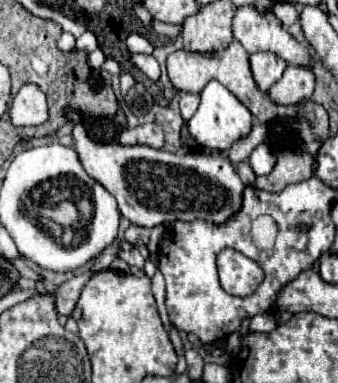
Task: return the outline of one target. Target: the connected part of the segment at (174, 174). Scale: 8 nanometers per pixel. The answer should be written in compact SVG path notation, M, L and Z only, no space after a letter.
M68 113L74 127L74 149L90 177L94 177L108 193L114 195L122 217L138 227L170 227L174 221L210 221L224 225L242 209L242 193L246 185L236 173L224 151L218 153L188 153L176 155L164 149L146 145L124 147L120 143L100 145L86 135L84 125L76 113Z

